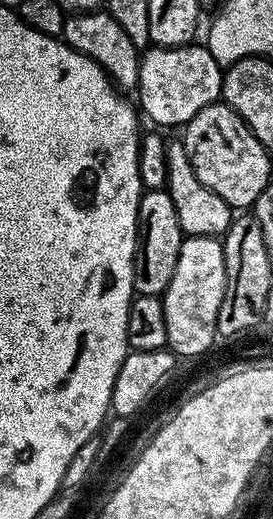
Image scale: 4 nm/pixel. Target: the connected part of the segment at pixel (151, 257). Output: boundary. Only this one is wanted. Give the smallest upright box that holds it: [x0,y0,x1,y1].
[133,189,183,297]

